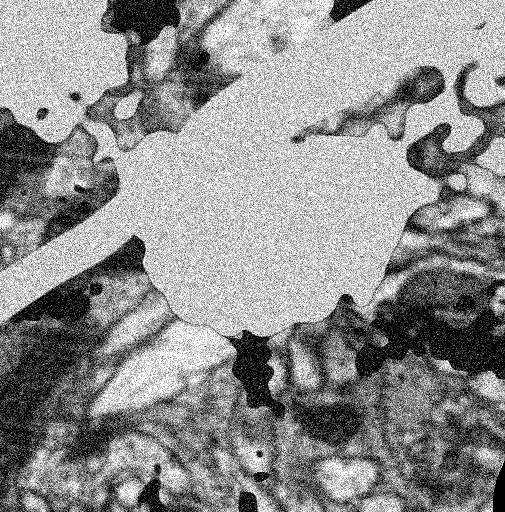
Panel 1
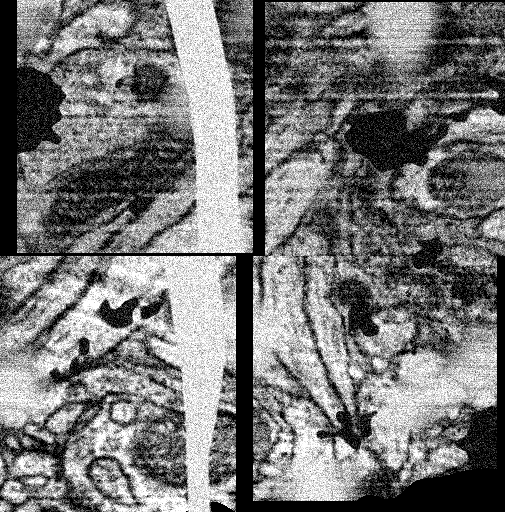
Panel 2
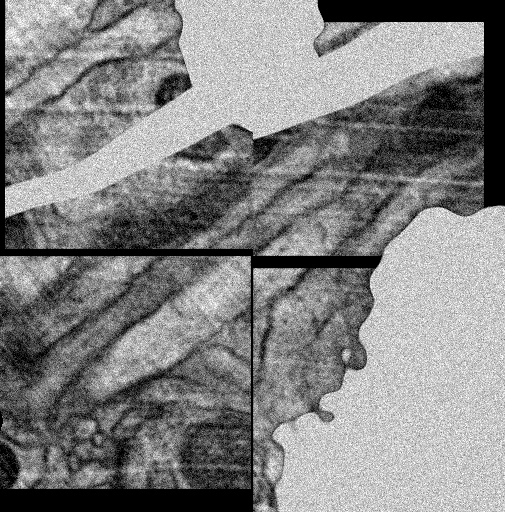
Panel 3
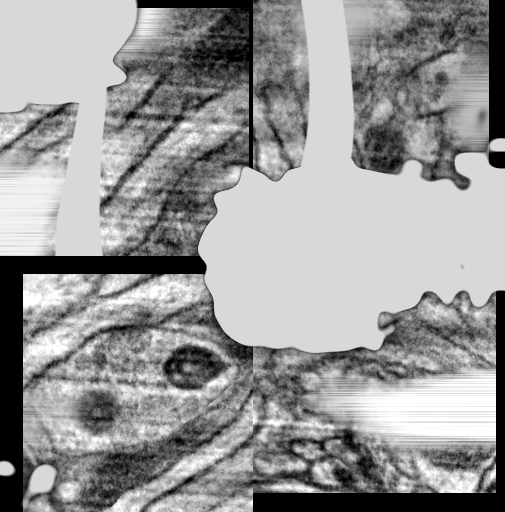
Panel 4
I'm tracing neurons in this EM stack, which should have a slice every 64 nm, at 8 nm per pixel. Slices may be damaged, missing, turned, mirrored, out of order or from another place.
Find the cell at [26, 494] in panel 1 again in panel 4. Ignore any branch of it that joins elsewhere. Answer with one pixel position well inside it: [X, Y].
[312, 381]

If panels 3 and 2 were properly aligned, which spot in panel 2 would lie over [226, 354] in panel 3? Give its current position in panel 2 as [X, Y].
[155, 339]

